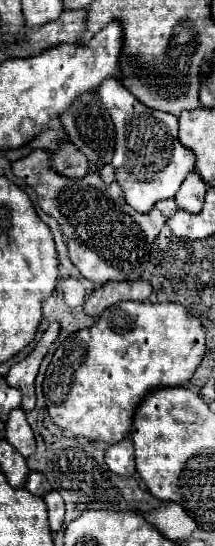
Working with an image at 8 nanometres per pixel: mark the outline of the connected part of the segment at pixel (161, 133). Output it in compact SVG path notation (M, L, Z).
M112 77L100 83L98 93L116 127L116 151L112 159L116 181L124 191L126 203L138 213L148 213L158 201L176 195L186 175L194 171L196 157L178 141L178 119L174 115L146 109Z

